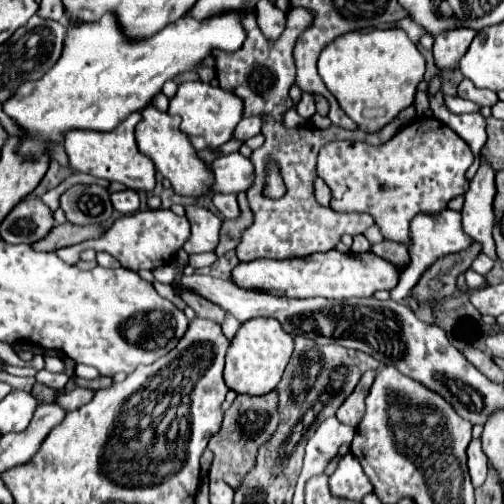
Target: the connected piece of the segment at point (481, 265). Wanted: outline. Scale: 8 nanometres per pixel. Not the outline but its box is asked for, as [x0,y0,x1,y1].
[472,253,494,275]

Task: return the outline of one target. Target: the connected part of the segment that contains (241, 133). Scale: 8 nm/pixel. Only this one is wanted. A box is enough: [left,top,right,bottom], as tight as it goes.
[234,117,262,141]

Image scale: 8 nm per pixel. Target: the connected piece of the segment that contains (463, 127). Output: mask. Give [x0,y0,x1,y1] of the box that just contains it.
[430,93,486,181]

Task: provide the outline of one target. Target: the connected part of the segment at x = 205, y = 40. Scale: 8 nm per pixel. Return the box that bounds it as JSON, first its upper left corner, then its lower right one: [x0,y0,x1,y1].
[4,7,256,156]

